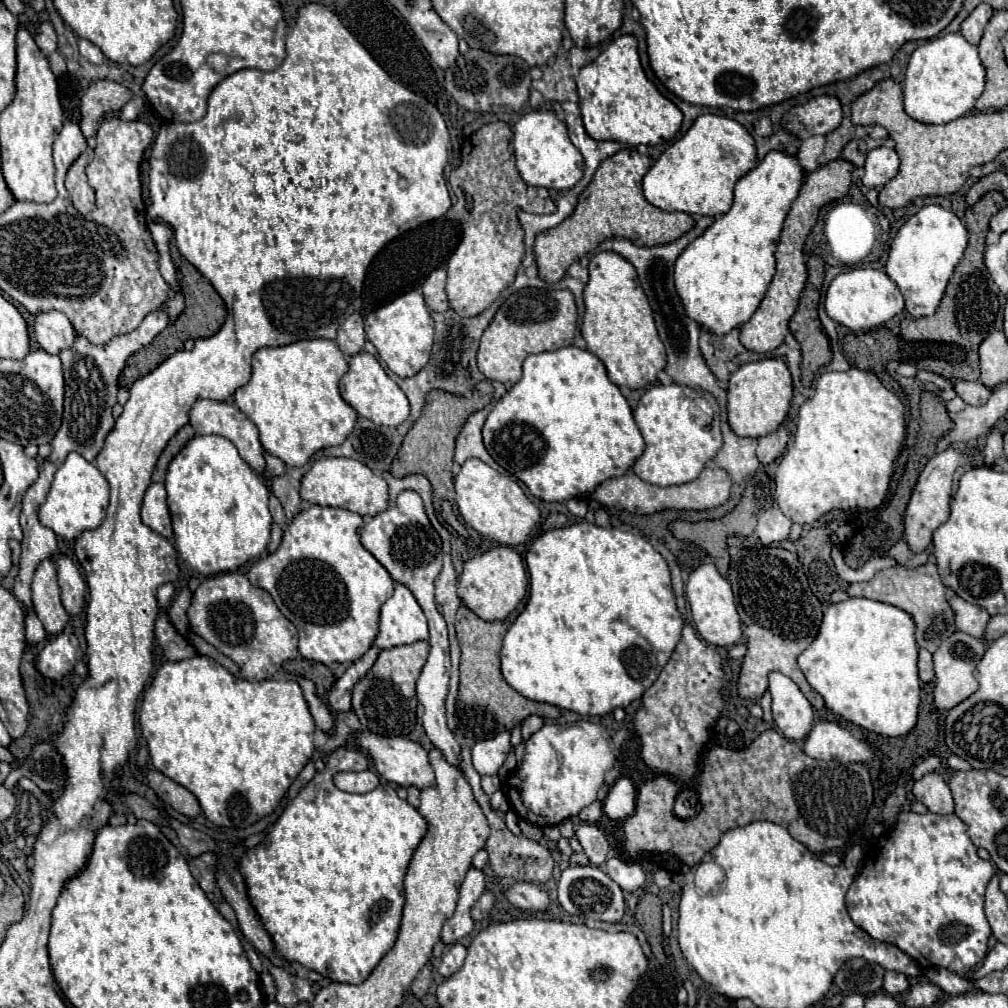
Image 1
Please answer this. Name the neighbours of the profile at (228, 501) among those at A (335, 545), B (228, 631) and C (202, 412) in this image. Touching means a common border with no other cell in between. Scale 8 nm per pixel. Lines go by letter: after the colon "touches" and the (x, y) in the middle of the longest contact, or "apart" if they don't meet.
A: touches (257, 558)
B: touches (221, 572)
C: touches (236, 449)

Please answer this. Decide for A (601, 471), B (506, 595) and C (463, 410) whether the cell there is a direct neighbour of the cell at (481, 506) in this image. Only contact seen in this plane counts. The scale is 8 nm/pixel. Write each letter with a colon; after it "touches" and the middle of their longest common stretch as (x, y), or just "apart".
A: touches (516, 479)
B: touches (509, 545)
C: touches (454, 488)

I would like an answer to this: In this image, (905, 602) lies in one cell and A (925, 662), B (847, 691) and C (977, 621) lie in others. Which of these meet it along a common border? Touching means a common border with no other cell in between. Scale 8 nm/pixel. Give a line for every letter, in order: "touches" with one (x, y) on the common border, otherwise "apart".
A: touches (926, 649)
B: touches (896, 607)
C: touches (954, 612)

